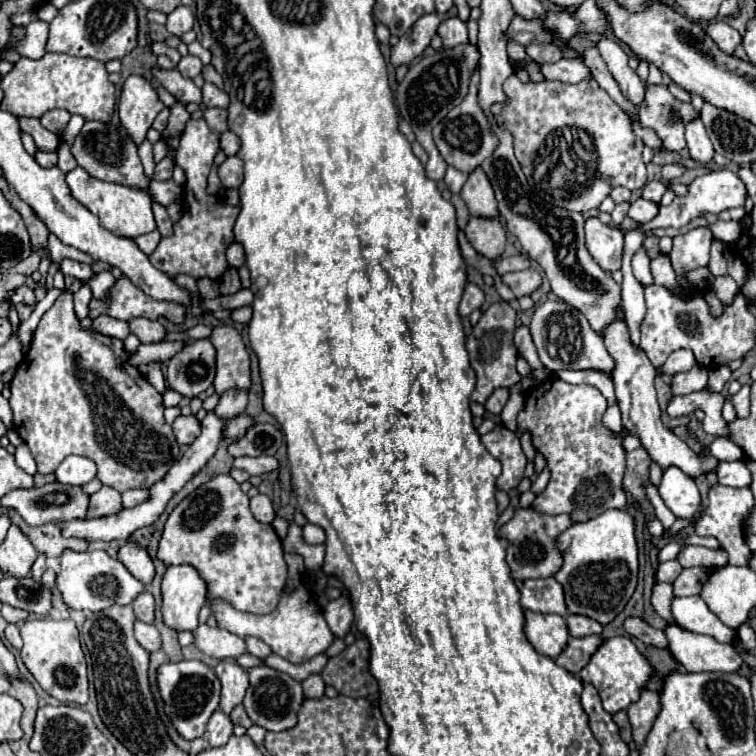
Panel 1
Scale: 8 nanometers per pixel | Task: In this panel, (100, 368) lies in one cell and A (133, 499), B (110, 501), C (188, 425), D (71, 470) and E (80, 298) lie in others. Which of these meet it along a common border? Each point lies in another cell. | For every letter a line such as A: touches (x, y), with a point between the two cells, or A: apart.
A: touches (135, 487)
B: touches (112, 487)
C: touches (174, 435)
D: touches (80, 455)
E: touches (73, 308)

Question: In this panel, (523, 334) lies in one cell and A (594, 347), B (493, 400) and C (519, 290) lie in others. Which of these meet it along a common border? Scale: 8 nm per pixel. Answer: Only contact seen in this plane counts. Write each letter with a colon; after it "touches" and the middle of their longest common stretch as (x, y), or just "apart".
A: touches (535, 346)
B: apart
C: apart

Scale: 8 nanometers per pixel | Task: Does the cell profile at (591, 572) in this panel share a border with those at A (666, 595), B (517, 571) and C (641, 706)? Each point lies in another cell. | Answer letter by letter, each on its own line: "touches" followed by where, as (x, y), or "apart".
A: apart
B: touches (559, 548)
C: apart

